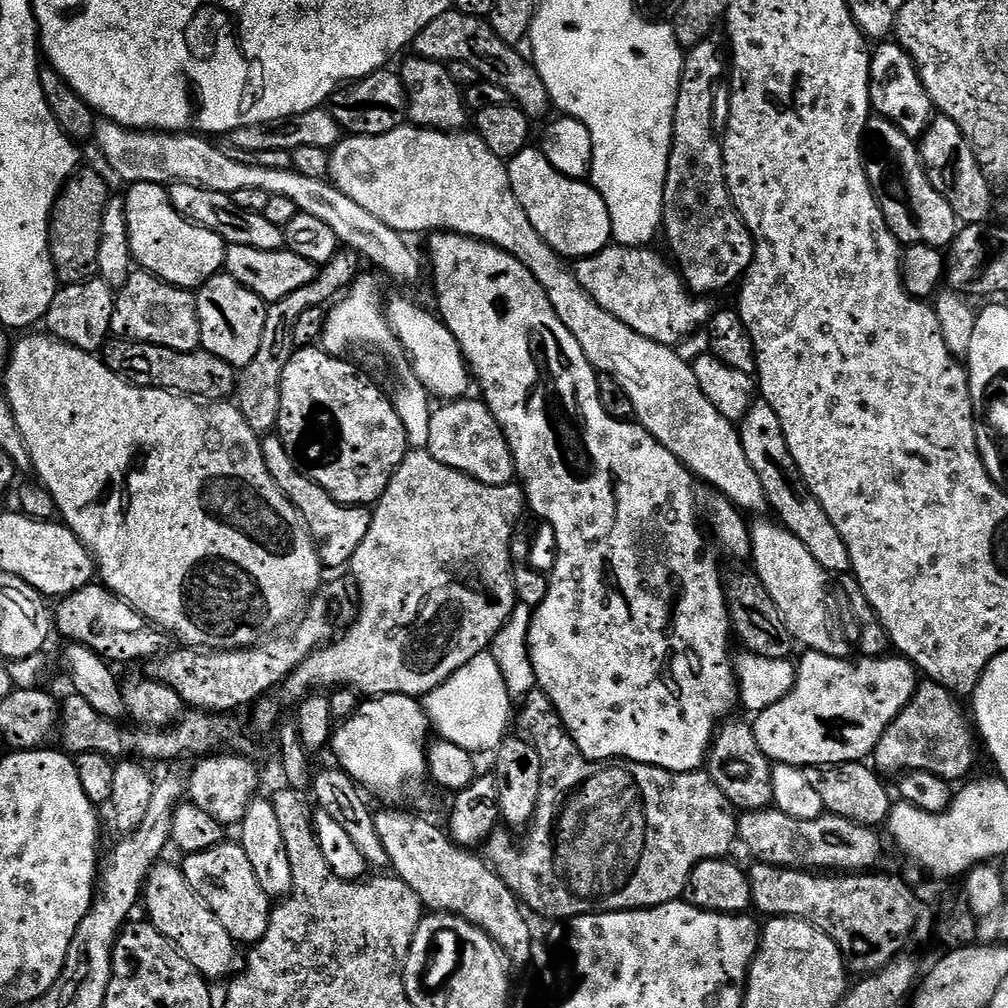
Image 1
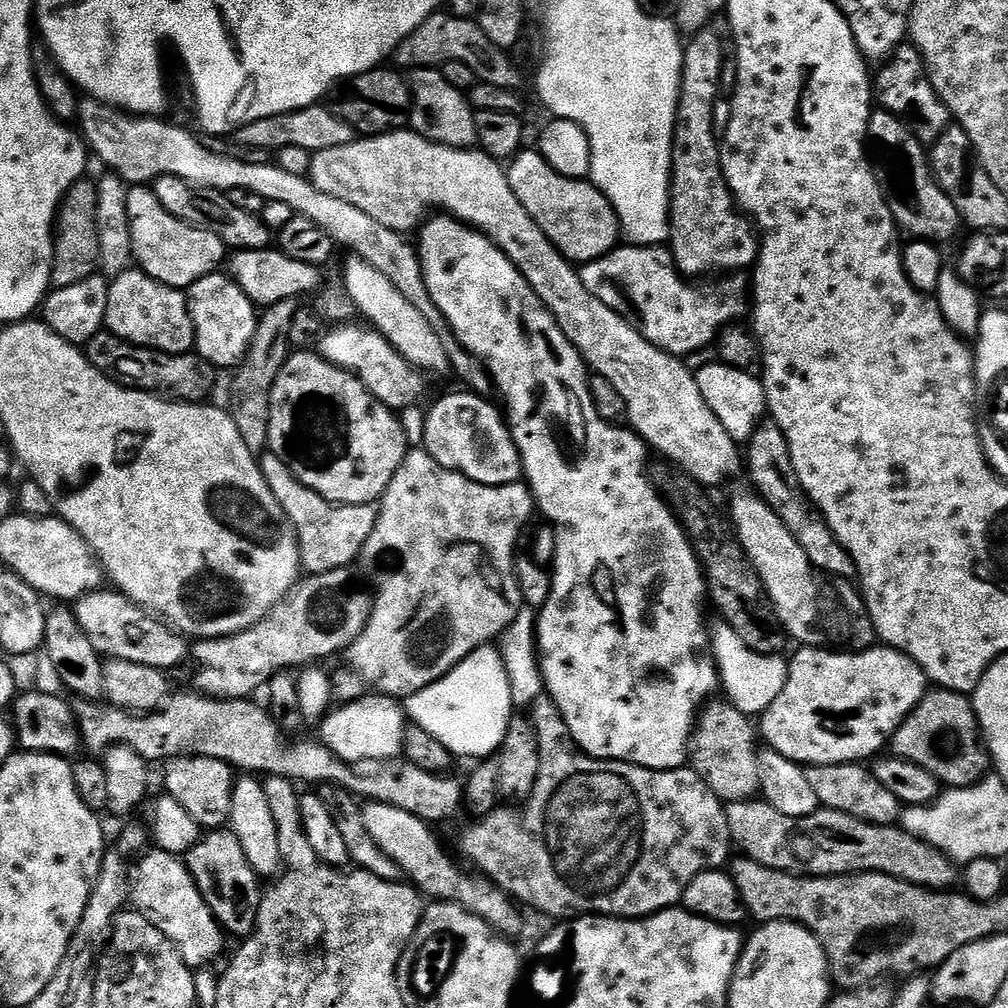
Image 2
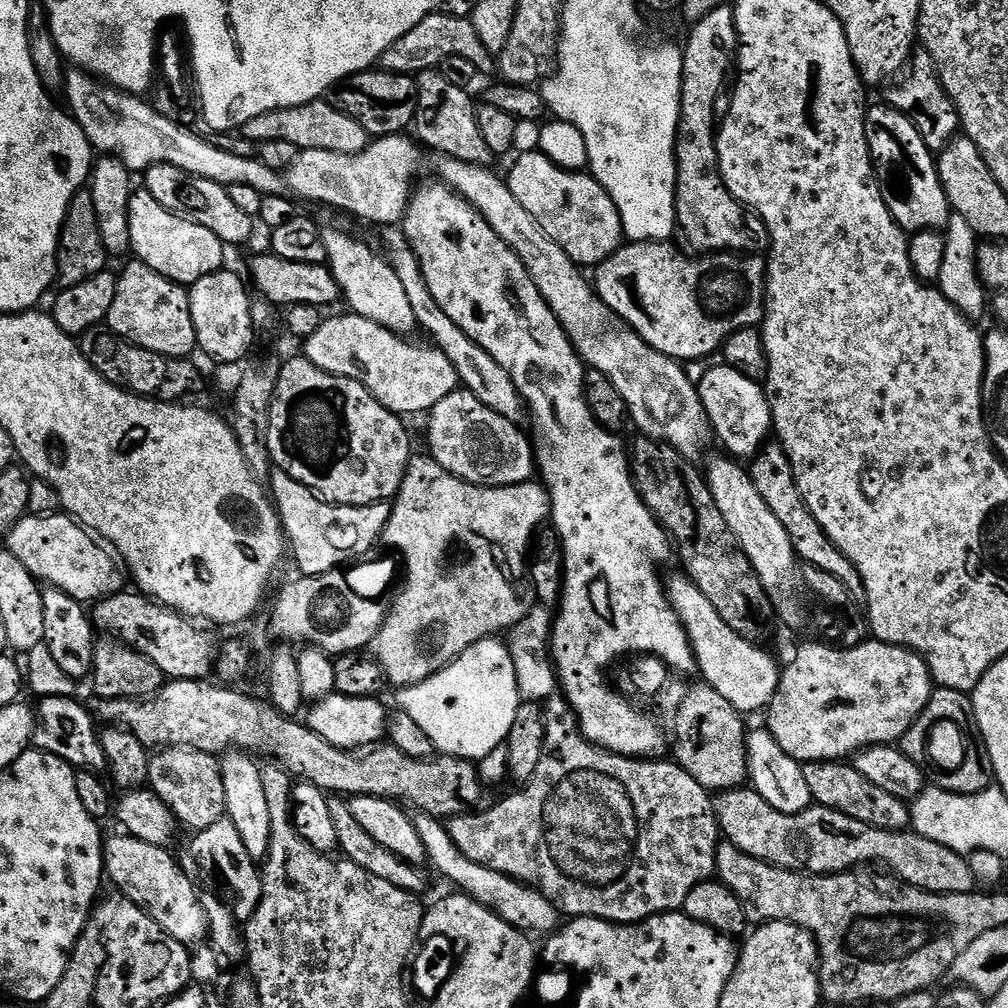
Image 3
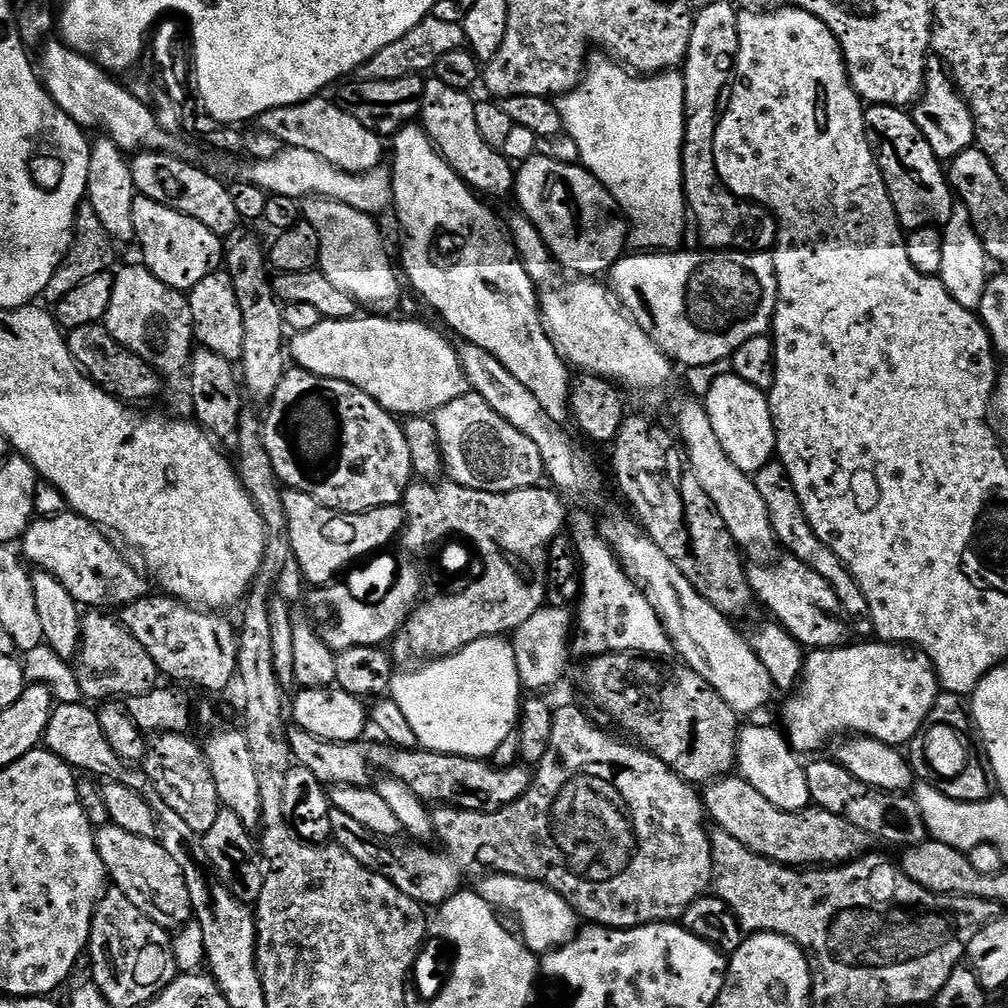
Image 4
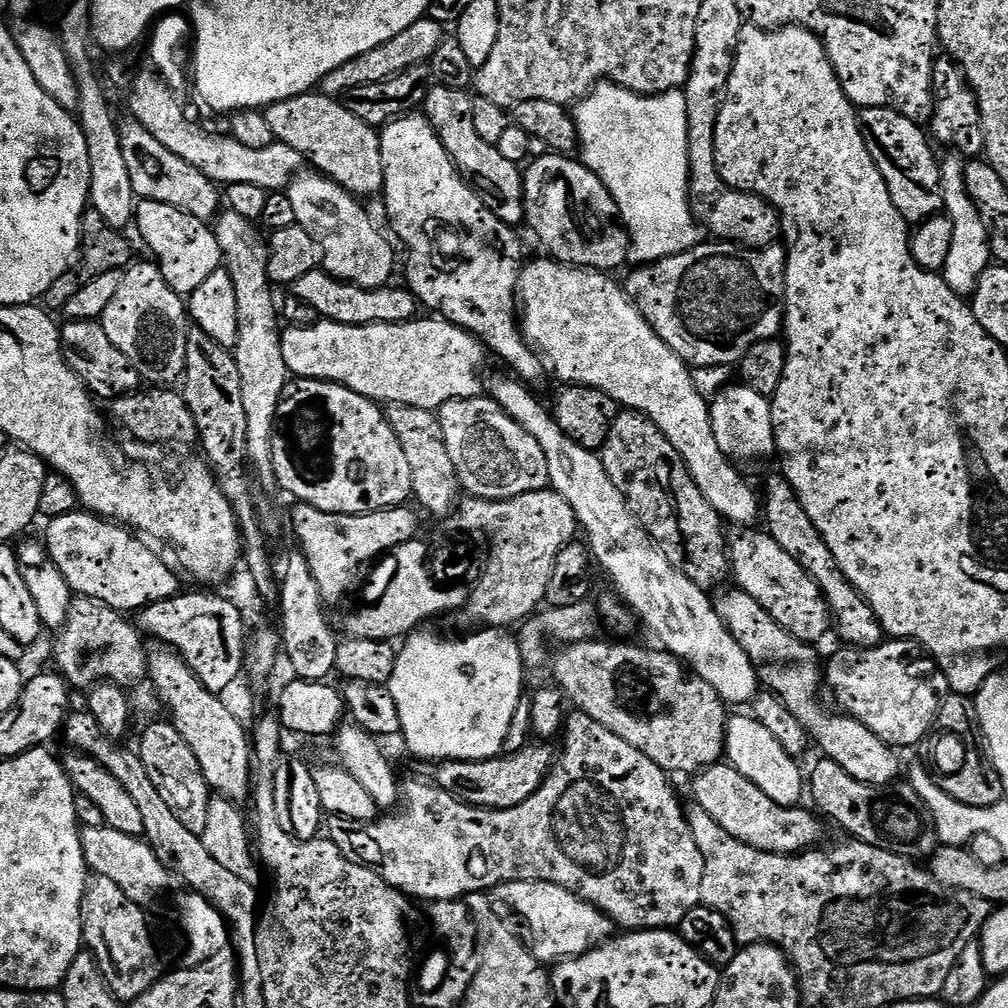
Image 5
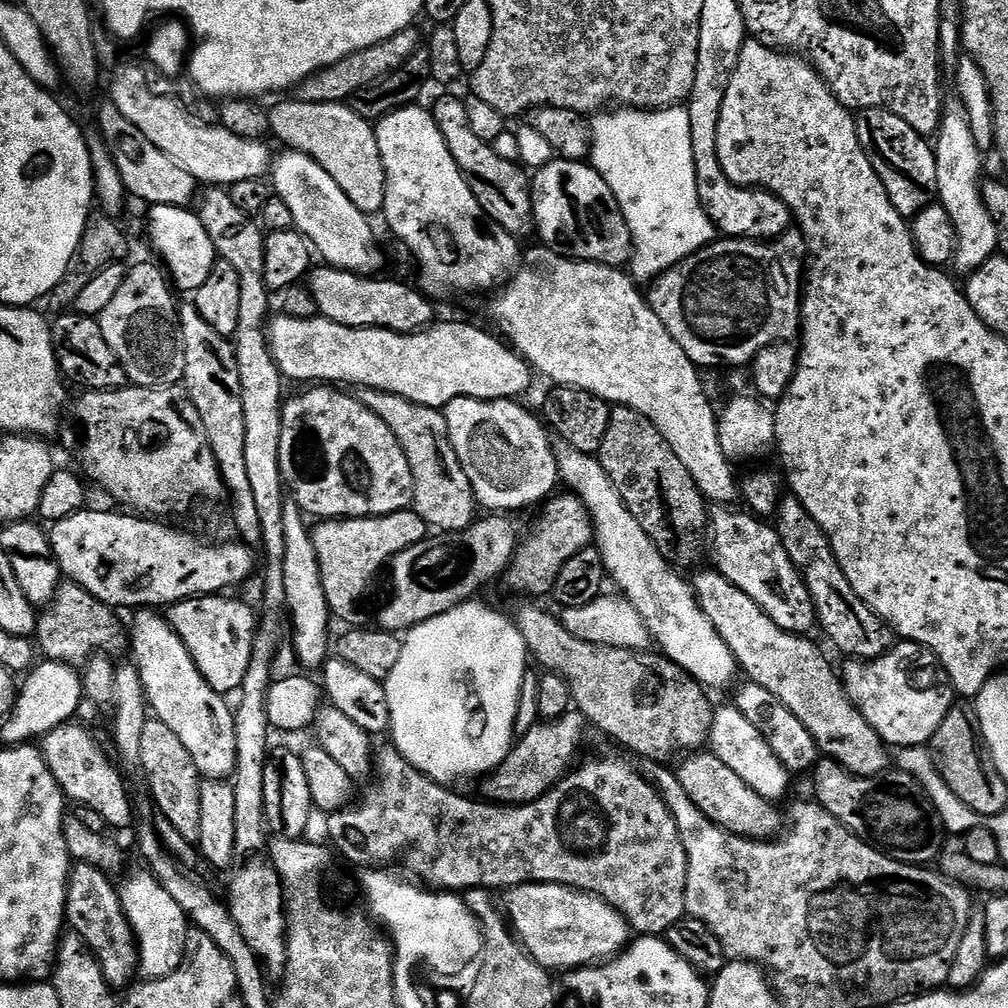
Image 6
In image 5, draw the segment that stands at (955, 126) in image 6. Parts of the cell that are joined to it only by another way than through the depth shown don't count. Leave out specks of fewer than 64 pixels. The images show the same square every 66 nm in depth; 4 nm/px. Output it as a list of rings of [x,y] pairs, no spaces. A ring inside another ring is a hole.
[[[948,155],[952,156],[946,157],[945,160],[943,157],[940,164],[940,185],[944,195],[944,212],[950,222],[954,222],[954,239],[950,242],[950,254],[946,258],[942,275],[950,290],[954,290],[961,298],[968,298],[975,292],[980,275],[993,263],[992,247],[988,241],[988,224],[979,206],[972,200],[972,195],[966,190],[965,161],[959,155]]]

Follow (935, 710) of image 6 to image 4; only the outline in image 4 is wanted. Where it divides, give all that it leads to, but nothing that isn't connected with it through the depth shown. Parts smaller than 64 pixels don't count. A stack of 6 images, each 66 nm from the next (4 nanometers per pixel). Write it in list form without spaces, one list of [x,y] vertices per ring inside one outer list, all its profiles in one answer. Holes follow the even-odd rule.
[[[849,643],[839,648],[818,648],[807,653],[799,681],[789,695],[793,696],[784,704],[782,728],[788,743],[792,745],[793,752],[816,752],[827,740],[835,741],[841,734],[871,736],[873,740],[881,740],[884,744],[904,746],[915,736],[919,736],[929,723],[928,715],[938,695],[938,681],[936,669],[933,668],[928,655],[899,644],[856,643],[860,644]]]

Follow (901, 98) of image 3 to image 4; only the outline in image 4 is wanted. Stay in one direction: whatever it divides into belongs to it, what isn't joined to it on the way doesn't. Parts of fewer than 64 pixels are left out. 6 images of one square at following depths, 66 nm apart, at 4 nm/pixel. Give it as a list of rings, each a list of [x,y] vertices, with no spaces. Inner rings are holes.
[[[935,54],[929,55],[926,62],[924,88],[920,92],[919,100],[911,105],[910,115],[912,121],[918,126],[922,138],[930,142],[930,150],[934,150],[934,154],[942,162],[952,161],[962,150],[976,144],[974,114],[960,91],[956,89],[948,65]]]

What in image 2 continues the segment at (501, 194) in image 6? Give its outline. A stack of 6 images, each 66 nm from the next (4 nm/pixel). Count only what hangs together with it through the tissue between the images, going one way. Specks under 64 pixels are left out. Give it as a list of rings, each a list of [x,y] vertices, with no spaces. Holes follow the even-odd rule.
[[[417,68],[411,73],[411,131],[430,142],[451,148],[472,148],[476,144],[476,112],[469,97],[446,82],[440,68]]]

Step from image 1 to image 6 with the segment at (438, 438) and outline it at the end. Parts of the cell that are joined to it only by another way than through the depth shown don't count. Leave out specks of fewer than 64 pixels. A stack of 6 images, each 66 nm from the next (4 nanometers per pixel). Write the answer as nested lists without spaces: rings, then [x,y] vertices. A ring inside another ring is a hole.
[[[454,398],[454,402],[444,405],[442,411],[450,430],[450,442],[454,446],[454,454],[458,454],[458,462],[462,462],[466,478],[470,478],[472,492],[476,495],[477,505],[481,509],[488,508],[484,510],[491,510],[496,514],[512,514],[515,513],[515,508],[524,508],[527,504],[539,505],[547,501],[557,491],[555,488],[558,488],[560,475],[556,465],[554,440],[537,413],[535,416],[534,413],[527,412],[515,399],[475,400],[474,398]]]

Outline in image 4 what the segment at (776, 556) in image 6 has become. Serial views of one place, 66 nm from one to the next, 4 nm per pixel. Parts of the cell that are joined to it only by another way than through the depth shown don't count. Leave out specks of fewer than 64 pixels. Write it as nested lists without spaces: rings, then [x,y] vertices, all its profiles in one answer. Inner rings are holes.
[[[785,555],[777,564],[756,564],[748,568],[748,581],[752,587],[753,597],[760,600],[773,612],[775,623],[787,632],[805,650],[818,648],[839,648],[849,639],[850,617],[845,612],[838,594],[810,566],[798,558]]]

